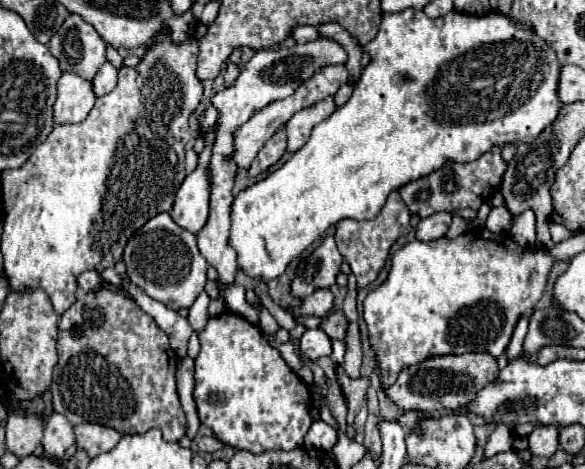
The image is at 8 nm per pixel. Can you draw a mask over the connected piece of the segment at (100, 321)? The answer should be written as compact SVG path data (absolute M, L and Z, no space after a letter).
M101 289L95 293L85 293L83 297L79 297L61 317L59 317L59 339L57 339L57 349L59 349L59 363L53 369L53 385L51 385L51 395L53 395L53 409L61 415L67 417L67 421L71 425L79 425L79 423L99 423L99 425L107 425L113 427L117 431L125 433L137 433L143 435L149 429L161 429L163 431L163 439L173 443L179 441L185 435L185 413L179 405L179 397L177 397L177 387L175 387L175 369L177 369L177 355L175 351L171 351L169 347L169 337L159 329L159 325L153 321L153 317L149 317L145 311L141 311L133 299L125 297L123 293L115 293L111 289Z

